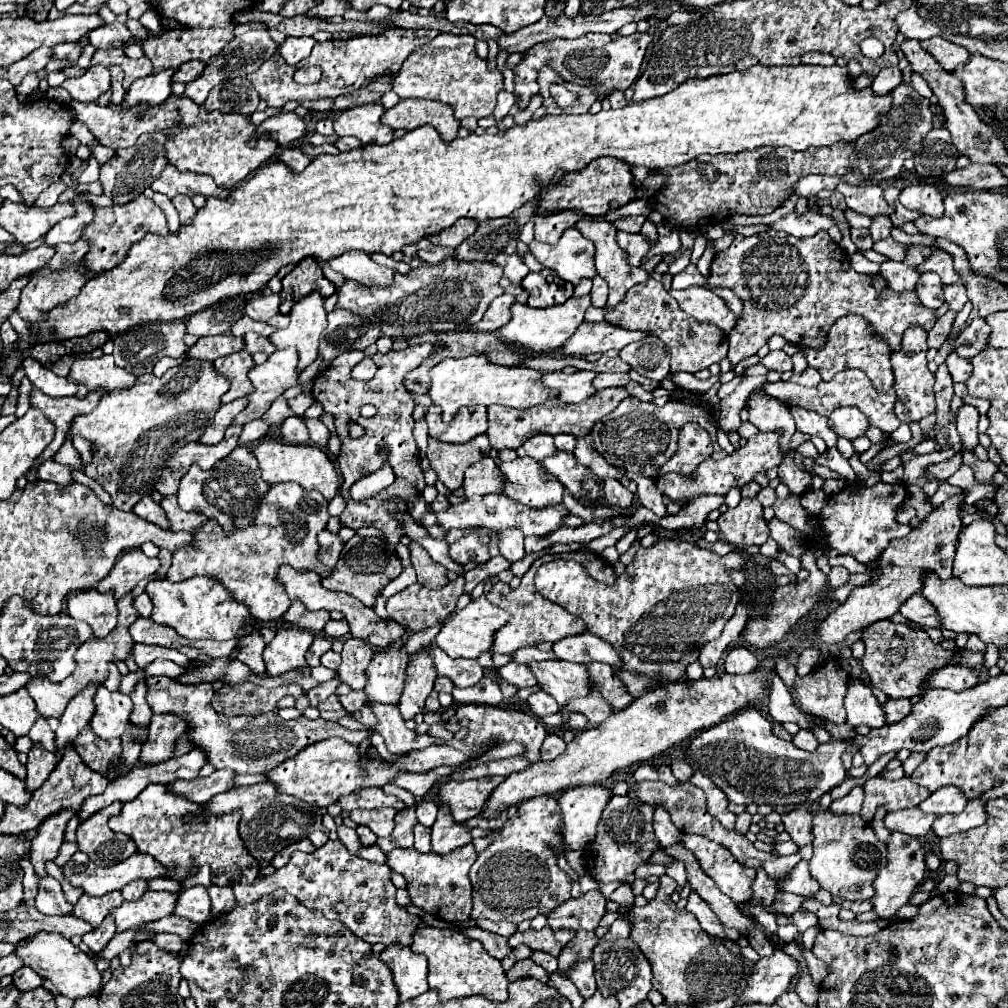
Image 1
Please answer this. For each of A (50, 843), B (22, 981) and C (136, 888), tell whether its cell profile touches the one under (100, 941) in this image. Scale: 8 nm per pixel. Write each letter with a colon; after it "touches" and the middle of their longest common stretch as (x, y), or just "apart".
A: apart
B: apart
C: apart

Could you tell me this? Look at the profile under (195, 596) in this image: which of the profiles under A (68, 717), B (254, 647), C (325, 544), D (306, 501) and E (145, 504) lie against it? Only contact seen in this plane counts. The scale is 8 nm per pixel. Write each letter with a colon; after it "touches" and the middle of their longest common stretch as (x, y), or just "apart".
A: apart
B: touches (245, 633)
C: apart
D: touches (218, 583)
E: apart

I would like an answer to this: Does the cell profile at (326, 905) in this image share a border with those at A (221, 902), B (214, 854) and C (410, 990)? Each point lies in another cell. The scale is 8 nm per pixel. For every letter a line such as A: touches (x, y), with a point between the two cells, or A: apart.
A: touches (234, 895)
B: touches (244, 882)
C: touches (398, 942)

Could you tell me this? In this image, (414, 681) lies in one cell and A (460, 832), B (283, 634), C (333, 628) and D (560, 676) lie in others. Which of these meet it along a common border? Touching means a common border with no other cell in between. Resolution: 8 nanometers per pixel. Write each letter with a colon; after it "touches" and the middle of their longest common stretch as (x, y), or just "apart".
A: apart
B: apart
C: apart
D: apart

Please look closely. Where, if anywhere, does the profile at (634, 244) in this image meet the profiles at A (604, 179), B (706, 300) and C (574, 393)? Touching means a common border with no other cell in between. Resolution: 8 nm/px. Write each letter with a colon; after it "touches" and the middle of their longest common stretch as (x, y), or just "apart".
A: apart
B: apart
C: apart

